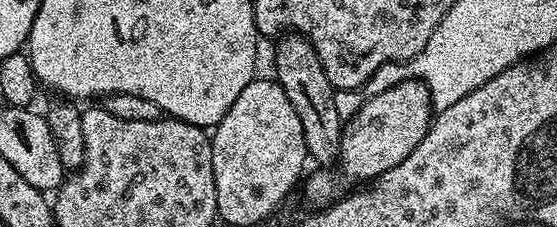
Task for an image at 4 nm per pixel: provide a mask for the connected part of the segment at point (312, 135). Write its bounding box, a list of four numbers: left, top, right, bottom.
[273,34,344,166]

